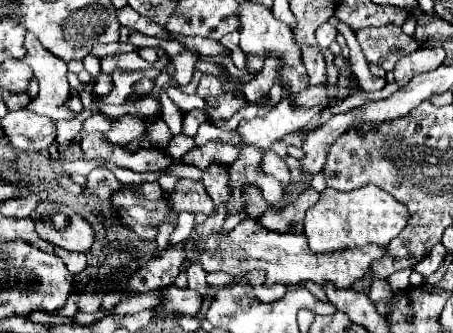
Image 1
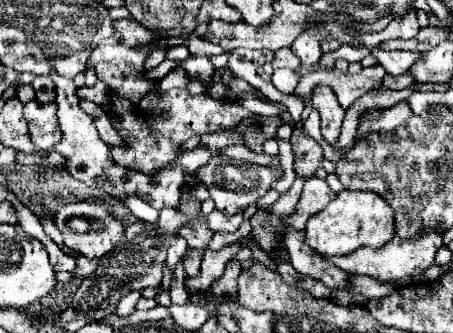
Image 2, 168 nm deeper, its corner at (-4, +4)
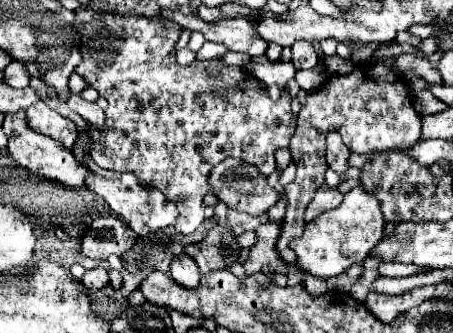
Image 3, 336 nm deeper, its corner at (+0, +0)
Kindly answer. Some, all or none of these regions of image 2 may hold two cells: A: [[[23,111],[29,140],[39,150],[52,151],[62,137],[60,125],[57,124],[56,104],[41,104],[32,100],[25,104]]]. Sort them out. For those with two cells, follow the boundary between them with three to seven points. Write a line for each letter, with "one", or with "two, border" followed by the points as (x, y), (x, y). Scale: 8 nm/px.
A: one

